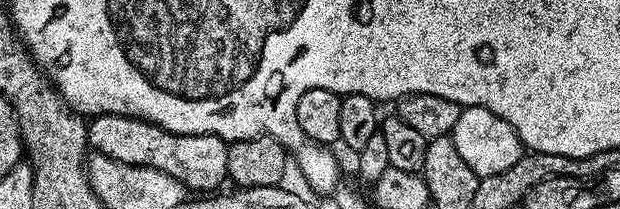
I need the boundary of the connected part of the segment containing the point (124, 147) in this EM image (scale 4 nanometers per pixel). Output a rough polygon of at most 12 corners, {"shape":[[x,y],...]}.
{"shape":[[138,117],[89,122],[93,152],[164,171],[190,191],[227,180],[228,145]]}

